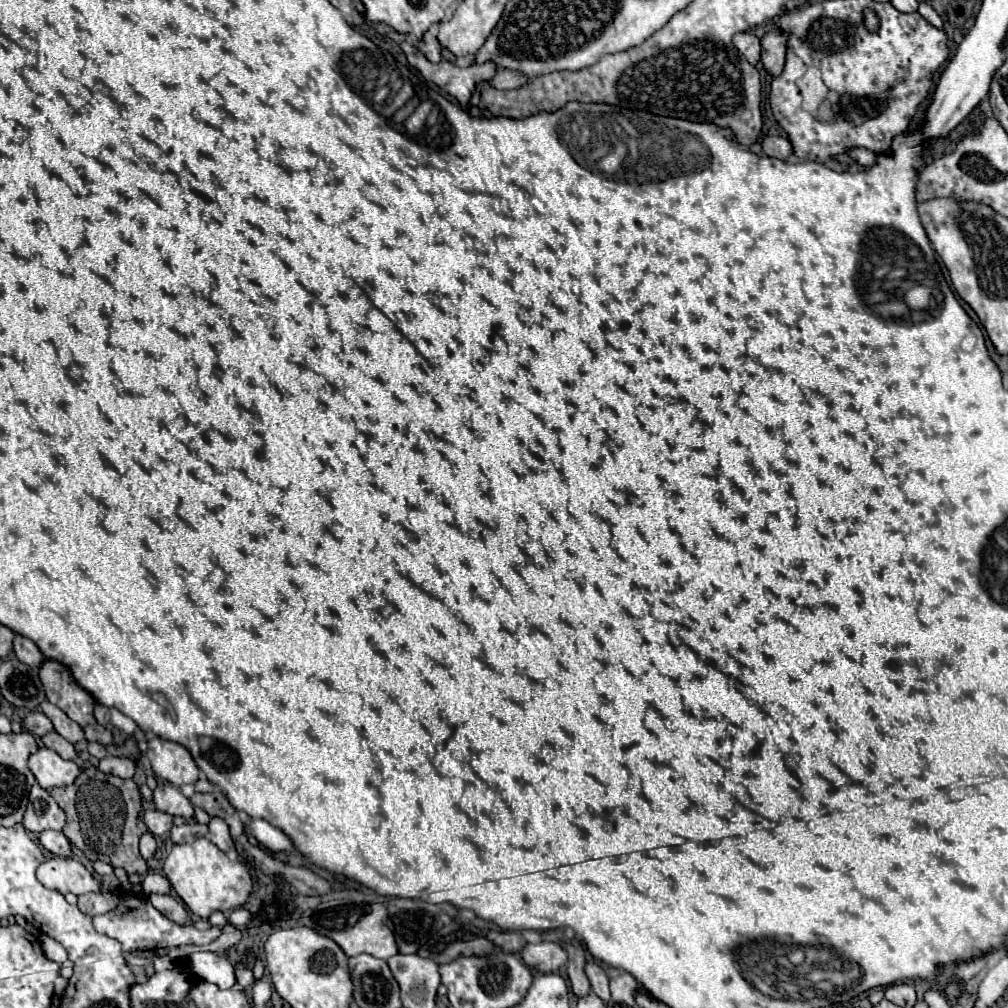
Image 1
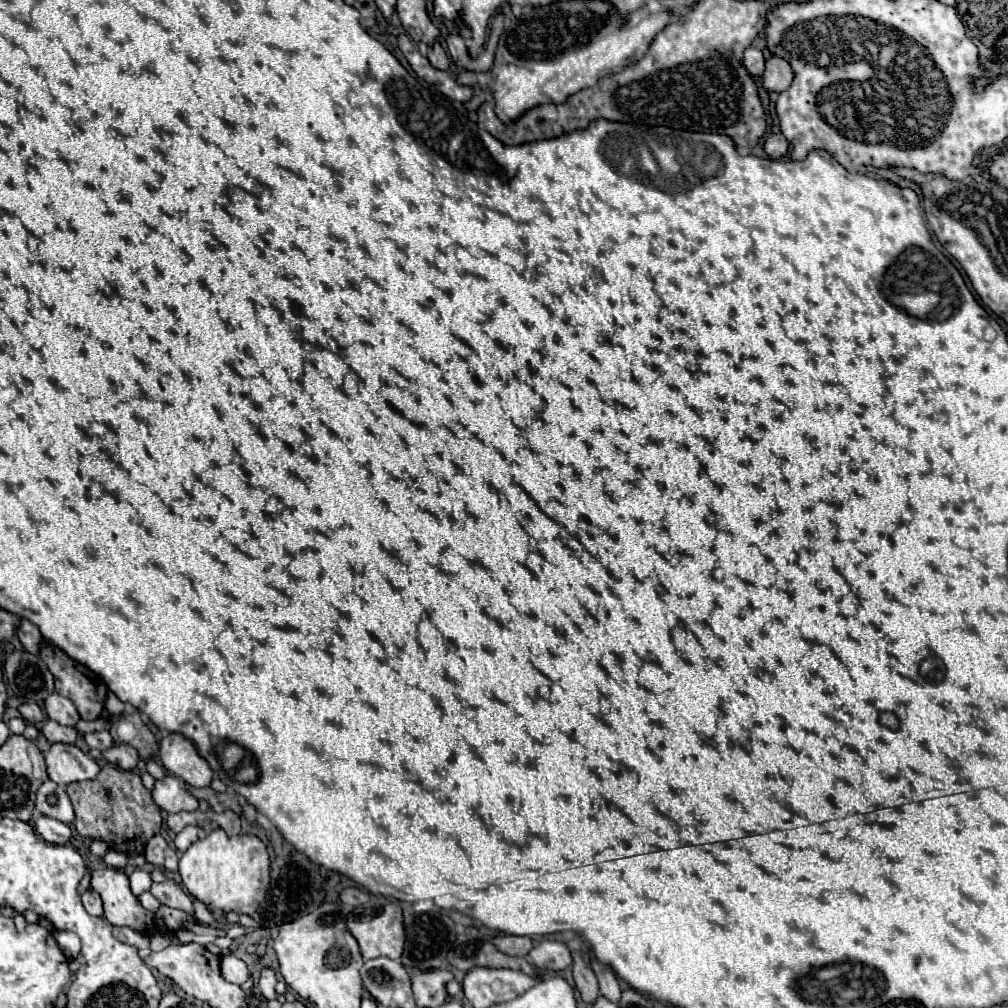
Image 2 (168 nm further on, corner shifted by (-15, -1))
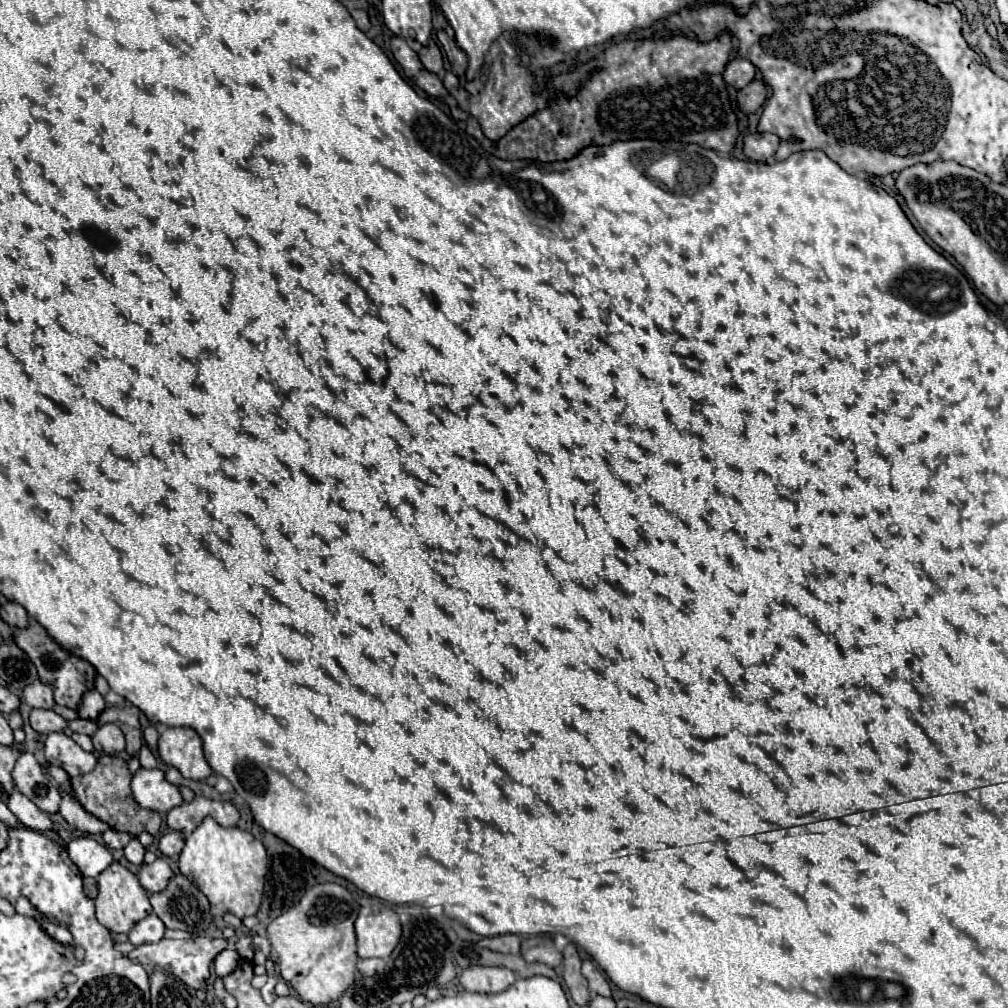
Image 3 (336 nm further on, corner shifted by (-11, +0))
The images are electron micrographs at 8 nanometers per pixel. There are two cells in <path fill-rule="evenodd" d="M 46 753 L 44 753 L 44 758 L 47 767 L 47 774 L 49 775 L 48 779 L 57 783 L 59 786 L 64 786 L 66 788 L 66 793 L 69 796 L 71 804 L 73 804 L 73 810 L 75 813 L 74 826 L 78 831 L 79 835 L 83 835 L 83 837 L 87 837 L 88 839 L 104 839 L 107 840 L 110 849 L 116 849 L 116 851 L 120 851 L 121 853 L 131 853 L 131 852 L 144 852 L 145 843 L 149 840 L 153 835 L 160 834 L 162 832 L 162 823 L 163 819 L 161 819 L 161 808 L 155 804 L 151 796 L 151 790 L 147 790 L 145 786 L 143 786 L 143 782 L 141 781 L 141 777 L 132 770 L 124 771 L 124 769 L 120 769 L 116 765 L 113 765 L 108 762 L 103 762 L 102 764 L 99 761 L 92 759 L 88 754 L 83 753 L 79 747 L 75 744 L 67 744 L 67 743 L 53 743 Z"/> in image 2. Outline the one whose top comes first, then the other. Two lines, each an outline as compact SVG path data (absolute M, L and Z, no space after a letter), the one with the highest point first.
M53 743L44 758L48 779L59 786L95 779L101 763L83 753L75 744Z
M103 762L95 779L70 783L66 787L75 813L74 826L88 839L107 840L110 849L121 853L144 852L145 843L162 832L161 808L155 804L151 790L143 786L141 777L132 770L124 771Z

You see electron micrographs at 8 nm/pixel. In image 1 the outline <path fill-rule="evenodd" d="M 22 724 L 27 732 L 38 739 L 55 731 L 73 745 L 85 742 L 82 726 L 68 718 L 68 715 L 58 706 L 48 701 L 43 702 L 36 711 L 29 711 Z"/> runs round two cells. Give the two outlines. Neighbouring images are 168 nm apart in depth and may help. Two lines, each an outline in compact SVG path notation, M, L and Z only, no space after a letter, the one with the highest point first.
M45 701L41 704L41 712L44 712L50 718L54 725L54 731L64 737L65 740L76 745L85 742L85 734L82 726L77 722L68 718L68 715L60 710L58 706L54 706L51 702Z
M41 709L36 711L29 711L26 717L23 719L22 724L25 729L38 739L44 737L44 735L54 732L54 725L50 718L41 712Z

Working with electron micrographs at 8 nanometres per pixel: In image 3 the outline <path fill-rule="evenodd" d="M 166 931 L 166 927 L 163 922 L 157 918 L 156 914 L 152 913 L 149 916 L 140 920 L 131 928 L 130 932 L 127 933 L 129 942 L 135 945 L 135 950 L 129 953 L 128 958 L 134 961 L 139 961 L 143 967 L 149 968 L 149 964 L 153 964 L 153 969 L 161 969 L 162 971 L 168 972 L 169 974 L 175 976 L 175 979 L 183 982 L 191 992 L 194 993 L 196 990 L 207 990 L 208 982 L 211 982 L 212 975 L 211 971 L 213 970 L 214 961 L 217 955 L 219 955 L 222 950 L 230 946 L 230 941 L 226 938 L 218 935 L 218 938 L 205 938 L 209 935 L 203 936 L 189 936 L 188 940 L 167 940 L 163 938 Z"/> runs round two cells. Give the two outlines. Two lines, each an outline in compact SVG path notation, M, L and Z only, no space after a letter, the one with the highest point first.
M152 913L137 922L127 936L129 942L137 947L144 944L157 944L163 939L165 931L166 927L163 922L157 918L156 914Z
M209 935L203 936L189 936L188 940L167 940L167 938L163 938L157 944L144 944L141 946L135 947L135 950L129 953L128 958L134 961L139 961L143 967L149 968L149 964L153 964L153 969L161 969L162 971L168 972L169 974L175 976L175 979L183 982L191 992L194 993L196 990L207 990L208 982L211 982L212 975L211 971L213 970L214 961L217 955L219 955L222 950L228 948L230 946L230 941L226 940L226 938L218 935L218 938L205 938Z

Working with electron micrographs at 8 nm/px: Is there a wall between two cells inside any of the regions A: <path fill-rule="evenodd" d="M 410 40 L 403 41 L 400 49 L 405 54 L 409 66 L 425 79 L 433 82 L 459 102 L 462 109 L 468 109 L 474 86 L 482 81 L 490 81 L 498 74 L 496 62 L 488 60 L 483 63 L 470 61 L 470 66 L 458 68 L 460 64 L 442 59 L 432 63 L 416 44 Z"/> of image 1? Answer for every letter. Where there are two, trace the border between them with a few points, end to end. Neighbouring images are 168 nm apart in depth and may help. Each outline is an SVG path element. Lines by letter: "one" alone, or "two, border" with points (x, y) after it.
A: one

